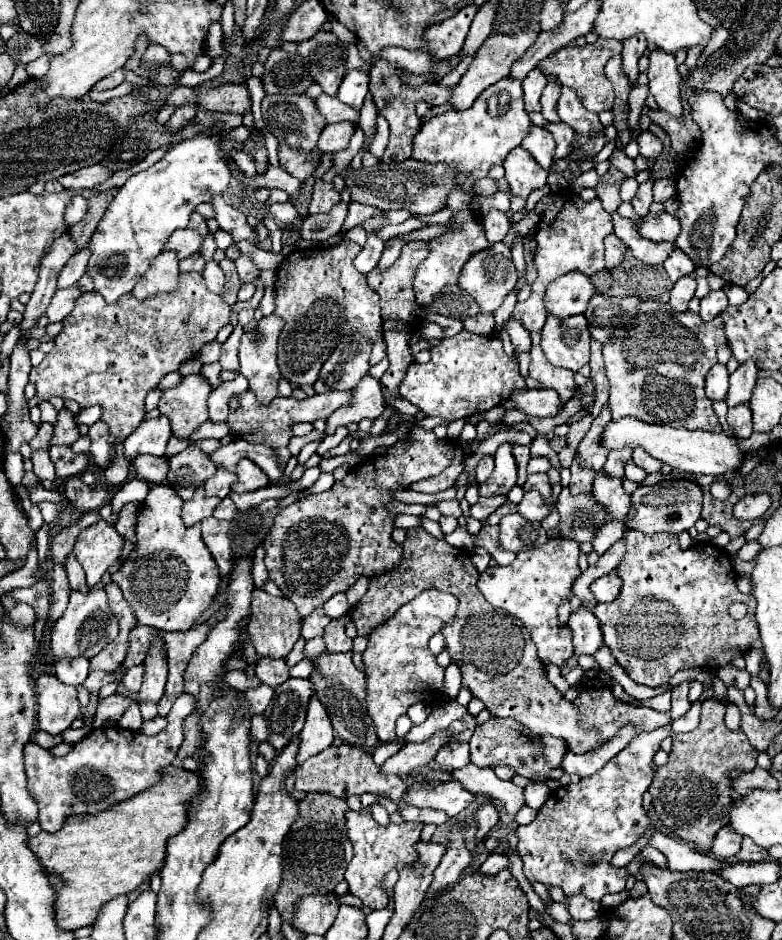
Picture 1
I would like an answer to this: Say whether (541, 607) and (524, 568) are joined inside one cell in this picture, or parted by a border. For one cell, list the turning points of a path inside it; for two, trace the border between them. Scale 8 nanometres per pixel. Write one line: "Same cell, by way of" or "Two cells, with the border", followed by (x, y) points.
Same cell, by way of (530, 588)

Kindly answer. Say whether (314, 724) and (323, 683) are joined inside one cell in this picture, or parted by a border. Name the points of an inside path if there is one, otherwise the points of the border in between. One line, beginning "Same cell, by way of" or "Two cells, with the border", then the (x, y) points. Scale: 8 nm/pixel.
Two cells, with the border (314, 692), (317, 693), (320, 702), (326, 707), (327, 713), (329, 714), (329, 717), (331, 718), (331, 723), (334, 727), (335, 735)

